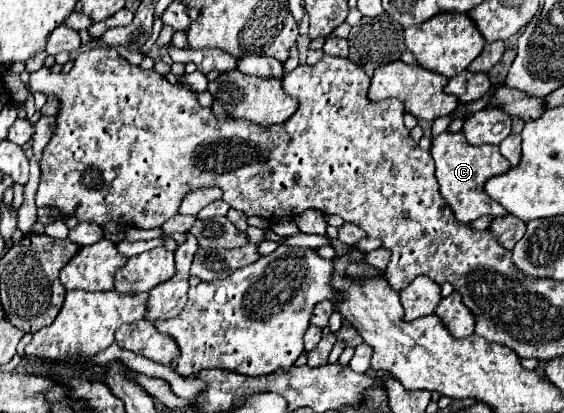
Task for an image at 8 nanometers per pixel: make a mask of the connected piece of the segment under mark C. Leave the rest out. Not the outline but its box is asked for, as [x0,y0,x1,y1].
[429,131,511,223]

